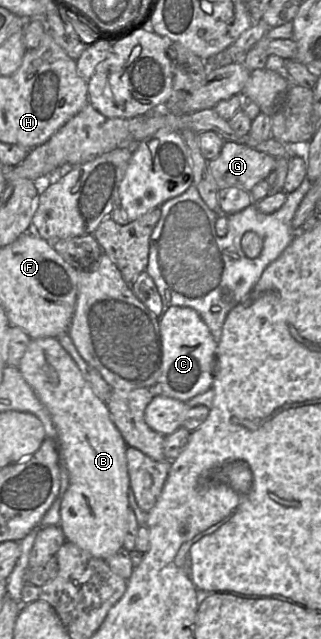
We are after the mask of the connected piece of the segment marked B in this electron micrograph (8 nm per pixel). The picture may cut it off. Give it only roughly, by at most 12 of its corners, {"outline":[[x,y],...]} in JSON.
{"outline":[[57,338],[18,368],[69,474],[66,542],[123,548],[128,445]]}

